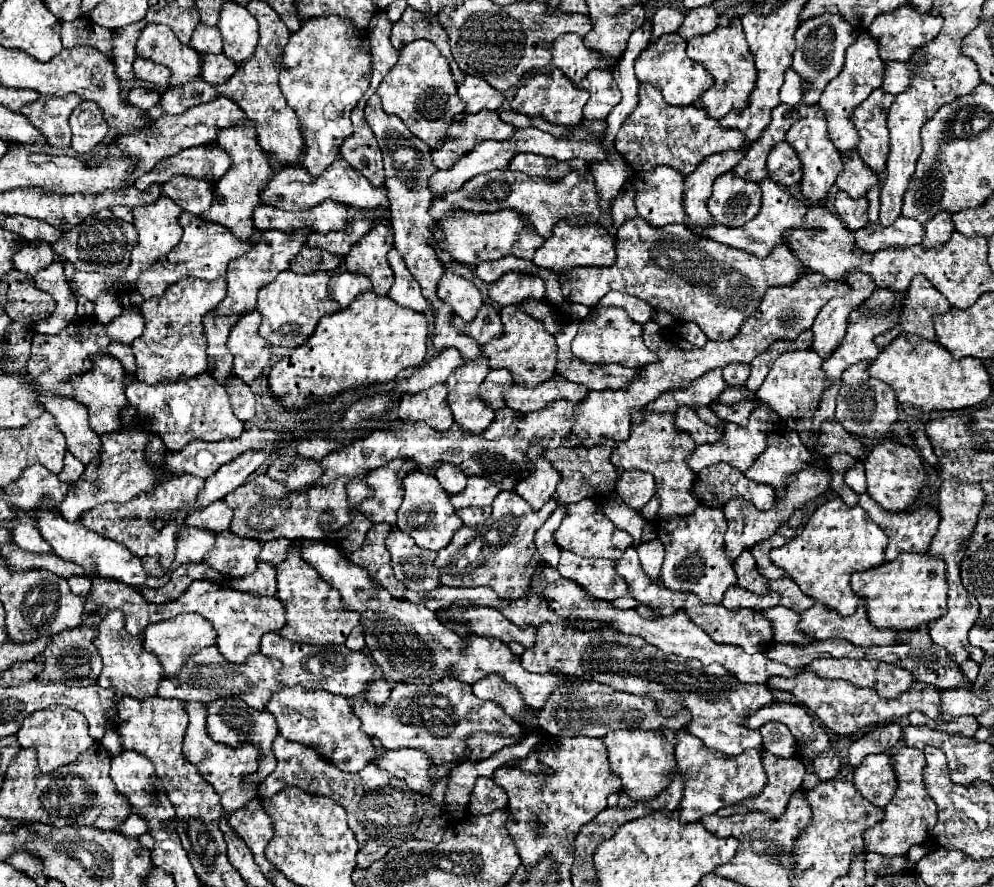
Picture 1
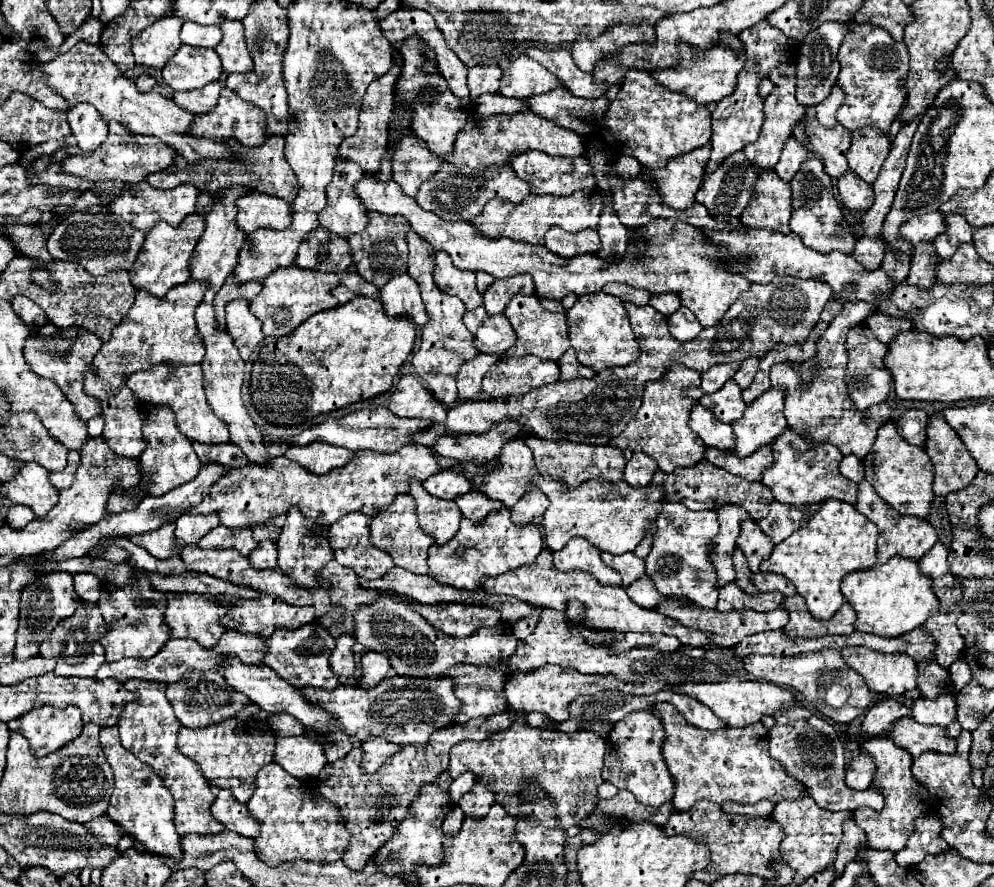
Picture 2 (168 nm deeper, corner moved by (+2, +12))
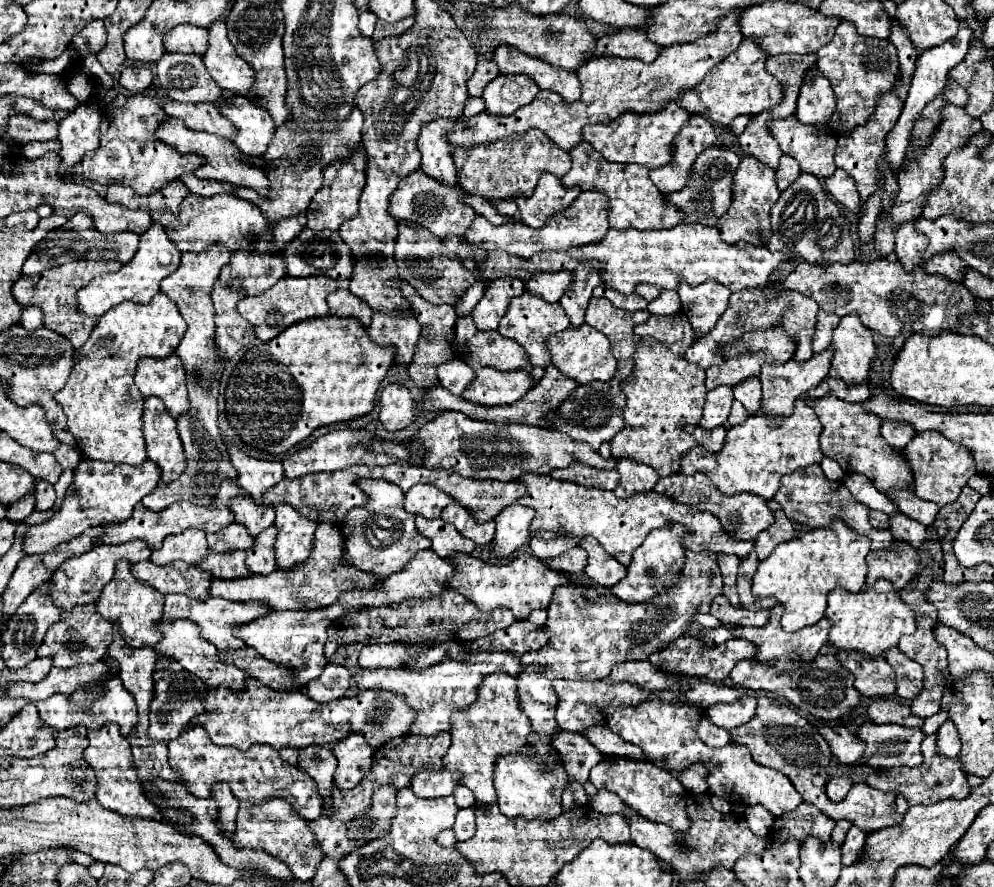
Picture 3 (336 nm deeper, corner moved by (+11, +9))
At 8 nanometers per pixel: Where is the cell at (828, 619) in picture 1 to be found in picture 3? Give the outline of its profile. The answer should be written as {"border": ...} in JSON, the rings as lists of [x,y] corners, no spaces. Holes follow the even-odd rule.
{"border":[[[776,603],[770,611],[770,619],[768,623],[760,629],[760,627],[738,627],[736,629],[736,637],[740,639],[748,639],[752,641],[756,647],[758,647],[758,653],[756,653],[756,659],[760,659],[762,663],[768,663],[768,665],[776,665],[784,671],[794,671],[802,661],[812,661],[814,655],[818,653],[818,649],[822,645],[828,643],[828,631],[832,627],[832,623],[824,617],[820,623],[812,625],[812,627],[804,627],[800,631],[794,631],[794,633],[788,633],[782,629],[780,625],[780,619],[784,615],[784,607],[780,603]]]}

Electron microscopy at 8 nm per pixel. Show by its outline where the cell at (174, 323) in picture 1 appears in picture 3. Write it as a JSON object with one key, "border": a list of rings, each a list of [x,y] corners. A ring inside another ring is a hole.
{"border":[[[160,291],[156,299],[152,299],[152,303],[148,305],[124,301],[98,319],[98,325],[90,333],[90,339],[84,343],[84,347],[76,349],[74,367],[70,379],[66,381],[66,387],[56,393],[56,401],[62,405],[68,417],[68,431],[74,435],[80,453],[84,453],[88,459],[116,463],[116,465],[126,463],[138,467],[140,463],[146,461],[146,447],[142,437],[142,411],[145,399],[134,385],[136,363],[142,357],[164,359],[172,355],[184,331],[186,331],[186,323],[178,311],[178,305],[164,291]]]}

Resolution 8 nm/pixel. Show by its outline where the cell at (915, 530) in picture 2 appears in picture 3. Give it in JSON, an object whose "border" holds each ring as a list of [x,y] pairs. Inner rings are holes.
{"border":[[[896,541],[890,549],[870,551],[866,557],[868,575],[866,587],[872,587],[876,579],[890,579],[900,591],[920,569],[920,553],[908,541]]]}

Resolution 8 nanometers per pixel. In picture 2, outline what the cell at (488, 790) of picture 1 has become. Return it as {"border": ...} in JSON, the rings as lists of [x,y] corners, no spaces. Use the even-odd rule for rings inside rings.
{"border":[[[475,782],[475,786],[457,802],[457,806],[463,810],[465,816],[485,818],[493,802],[495,802],[495,796],[487,788],[483,788],[479,782]]]}

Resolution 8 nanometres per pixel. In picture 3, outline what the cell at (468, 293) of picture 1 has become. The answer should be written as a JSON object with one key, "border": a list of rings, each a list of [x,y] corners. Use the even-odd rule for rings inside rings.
{"border":[[[400,225],[398,227],[398,239],[396,239],[396,263],[398,263],[398,275],[400,279],[406,279],[426,301],[434,305],[456,305],[462,295],[474,285],[476,275],[468,269],[464,269],[462,263],[456,263],[456,259],[448,257],[438,257],[438,255],[420,255],[414,251],[414,239],[408,239],[408,227]]]}

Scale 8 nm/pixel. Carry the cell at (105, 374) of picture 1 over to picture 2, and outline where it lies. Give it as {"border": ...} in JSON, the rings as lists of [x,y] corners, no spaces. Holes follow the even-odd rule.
{"border":[[[77,328],[77,340],[71,344],[69,352],[67,352],[63,358],[59,358],[57,352],[49,352],[49,346],[45,344],[45,338],[39,336],[37,332],[31,332],[31,336],[27,336],[27,340],[25,340],[25,360],[27,360],[29,368],[31,368],[37,376],[53,380],[53,382],[61,388],[61,392],[65,394],[65,398],[73,404],[77,416],[79,416],[83,422],[87,422],[89,418],[101,414],[99,402],[97,402],[95,398],[91,398],[91,396],[85,396],[85,392],[83,392],[83,376],[85,376],[83,370],[85,370],[85,366],[93,360],[93,356],[99,352],[99,348],[101,348],[101,338],[97,338],[93,332],[81,330],[81,328]]]}

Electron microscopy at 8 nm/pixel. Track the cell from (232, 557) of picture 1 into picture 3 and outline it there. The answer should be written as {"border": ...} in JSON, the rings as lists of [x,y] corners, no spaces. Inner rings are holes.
{"border":[[[230,523],[230,527],[226,527],[220,533],[206,533],[206,539],[210,551],[236,551],[236,549],[246,551],[254,543],[248,531],[244,531],[244,527],[240,527],[238,523]]]}

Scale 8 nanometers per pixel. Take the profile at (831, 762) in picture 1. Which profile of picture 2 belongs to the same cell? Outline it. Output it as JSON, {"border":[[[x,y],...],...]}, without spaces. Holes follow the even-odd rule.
{"border":[[[793,704],[793,708],[785,708],[785,712],[777,712],[777,716],[773,718],[775,726],[769,730],[769,754],[779,760],[793,778],[801,780],[807,786],[809,796],[817,802],[819,808],[831,812],[855,812],[863,806],[869,806],[873,810],[883,808],[885,800],[877,788],[857,791],[845,786],[843,744],[829,720],[815,716],[803,704]]]}

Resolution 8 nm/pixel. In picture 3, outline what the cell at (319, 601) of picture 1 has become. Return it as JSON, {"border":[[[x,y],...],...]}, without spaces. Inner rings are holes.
{"border":[[[278,503],[274,505],[274,509],[276,509],[274,527],[278,531],[274,541],[274,553],[278,569],[294,569],[296,565],[306,563],[310,559],[316,523],[304,519],[288,503]]]}

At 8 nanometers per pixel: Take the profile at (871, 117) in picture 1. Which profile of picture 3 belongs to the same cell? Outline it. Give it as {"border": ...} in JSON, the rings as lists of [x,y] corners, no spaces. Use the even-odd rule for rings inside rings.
{"border":[[[842,21],[836,27],[836,33],[830,43],[818,49],[818,67],[830,79],[834,95],[836,95],[836,109],[828,119],[828,127],[832,133],[850,133],[854,127],[868,123],[880,95],[886,95],[894,89],[898,77],[898,55],[896,47],[888,39],[872,39],[856,33],[856,27],[848,21]]]}

